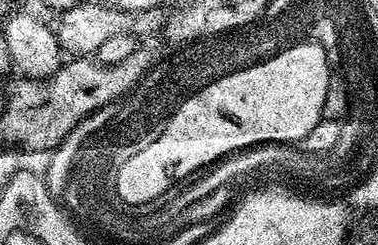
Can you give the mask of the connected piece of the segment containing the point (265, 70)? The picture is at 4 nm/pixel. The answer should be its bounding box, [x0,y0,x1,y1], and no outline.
[118,45,331,209]

